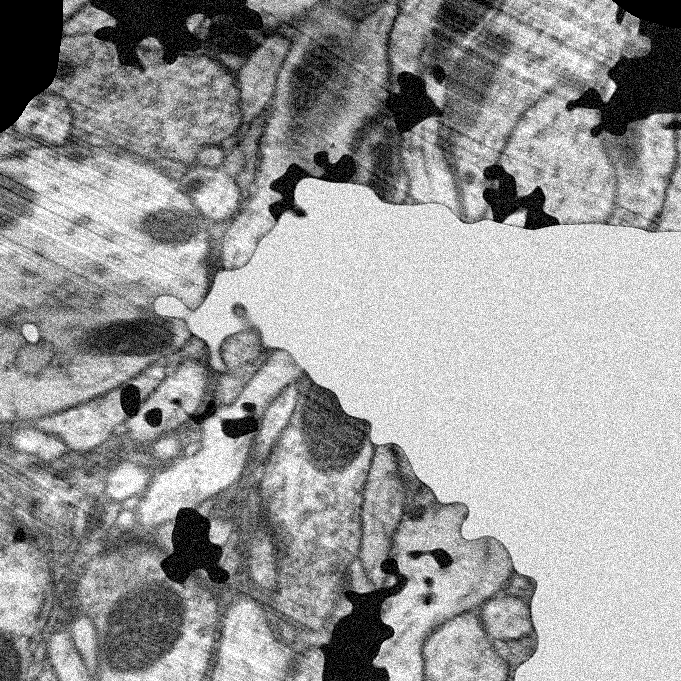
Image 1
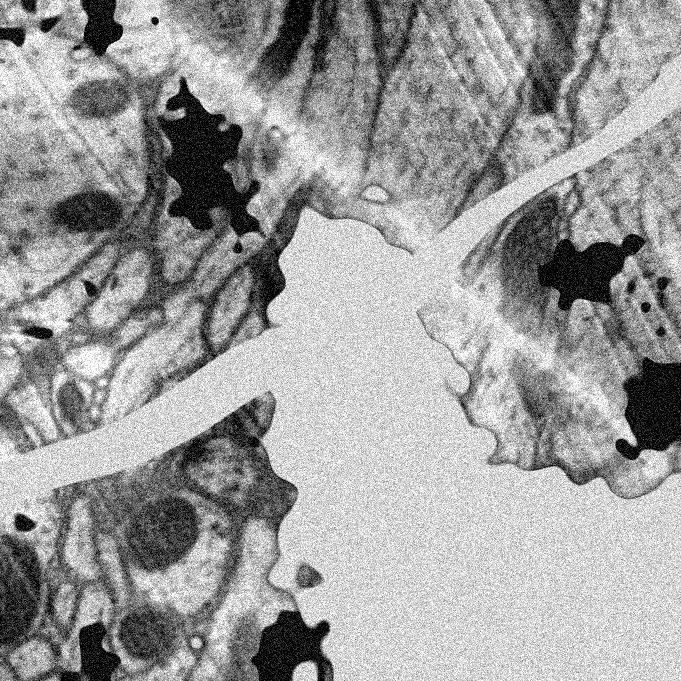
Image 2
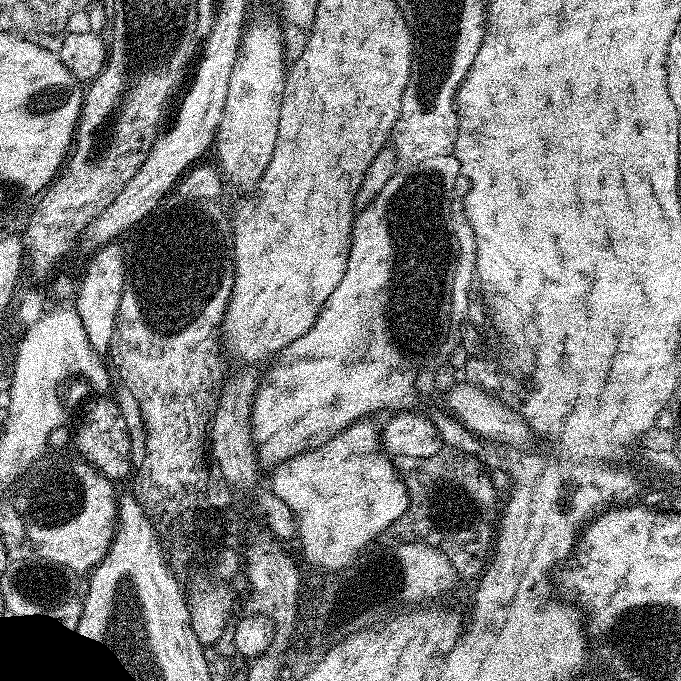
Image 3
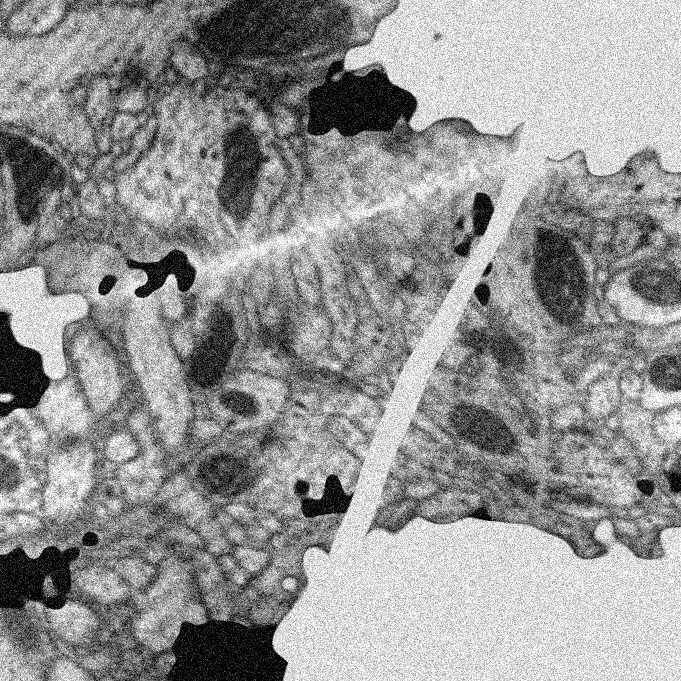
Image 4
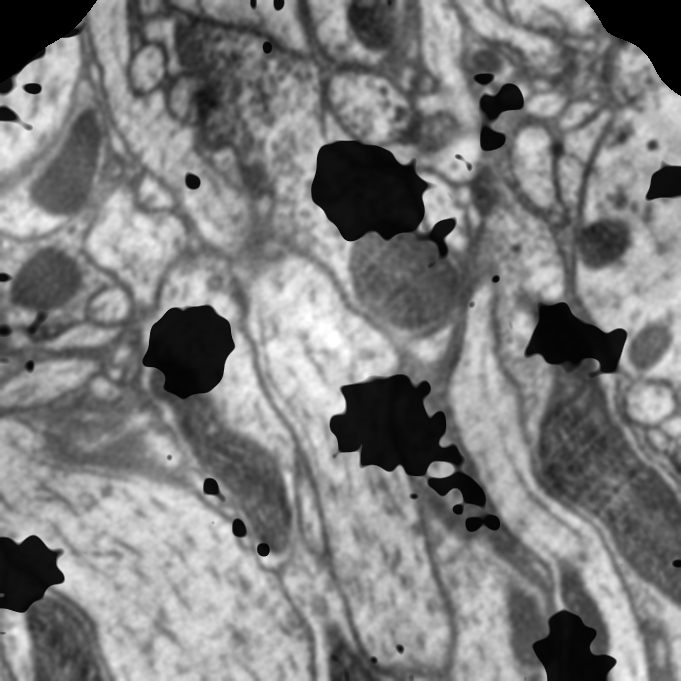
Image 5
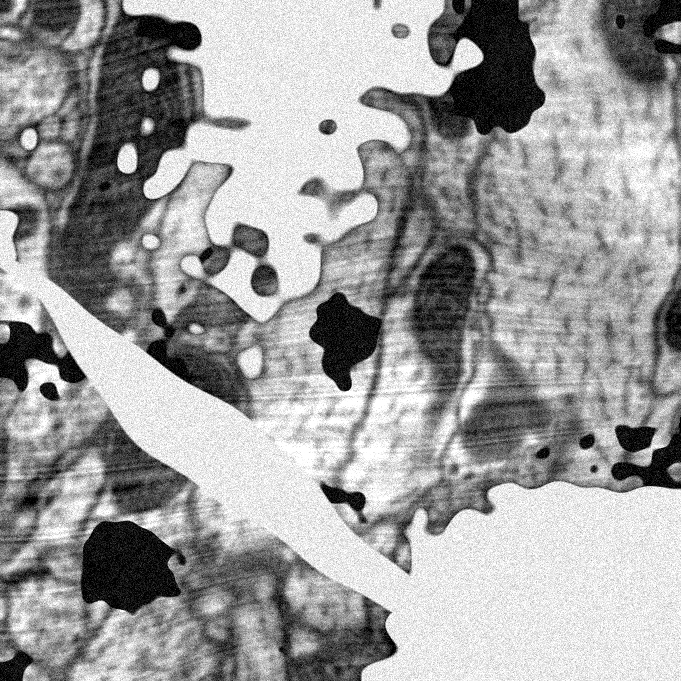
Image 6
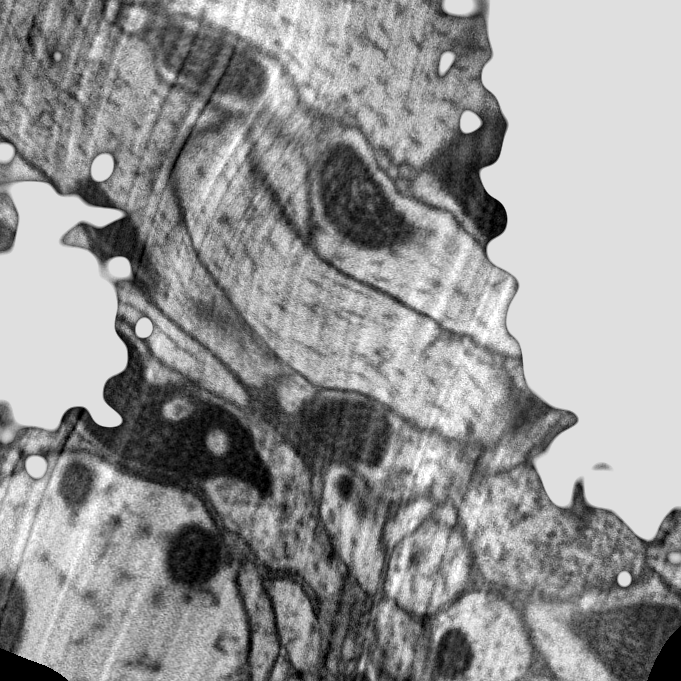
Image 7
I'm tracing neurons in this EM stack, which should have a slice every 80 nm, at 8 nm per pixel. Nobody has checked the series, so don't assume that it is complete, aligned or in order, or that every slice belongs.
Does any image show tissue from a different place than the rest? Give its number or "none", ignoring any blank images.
4

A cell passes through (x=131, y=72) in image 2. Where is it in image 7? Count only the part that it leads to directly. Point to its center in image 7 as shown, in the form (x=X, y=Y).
(x=43, y=436)

